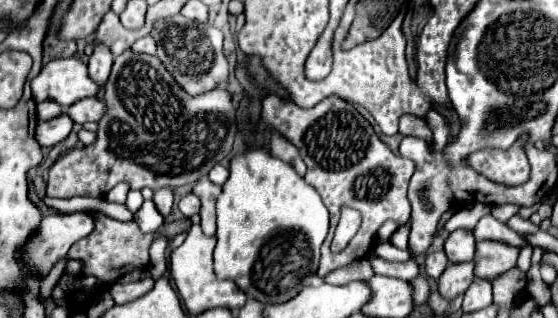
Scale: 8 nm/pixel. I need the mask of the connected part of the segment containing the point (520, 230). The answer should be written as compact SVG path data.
M519 216L509 218L509 220L507 220L507 226L509 226L513 232L517 232L517 234L535 234L535 232L539 230L539 226L531 224L531 220L523 220L523 218L519 218Z

